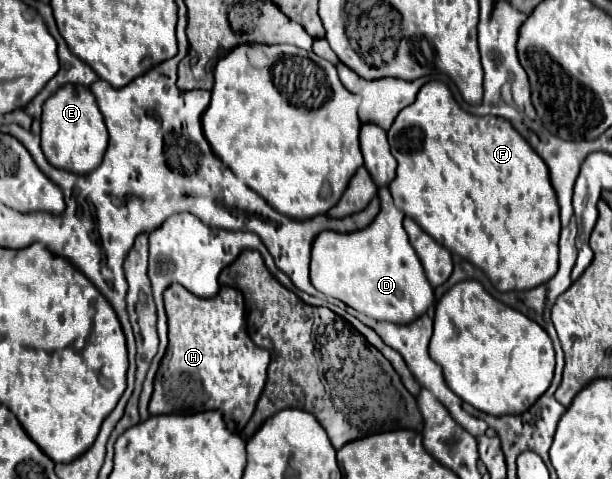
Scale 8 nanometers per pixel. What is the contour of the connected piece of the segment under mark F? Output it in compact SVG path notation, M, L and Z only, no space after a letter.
M431 80L427 82L419 94L417 100L403 108L399 112L399 116L395 118L393 126L387 132L389 136L389 144L391 144L391 154L397 160L397 176L395 180L389 184L391 196L397 204L397 208L413 218L429 236L433 236L439 244L443 244L445 248L449 248L453 254L473 262L475 266L479 266L489 280L493 282L493 286L501 292L509 292L509 290L529 290L535 288L547 280L551 280L551 276L555 276L557 272L557 256L559 256L559 232L561 232L561 222L559 222L559 204L557 204L557 194L551 186L551 178L549 178L549 168L543 164L543 160L537 156L537 152L533 152L533 148L527 144L527 140L521 138L521 134L511 126L509 120L505 118L497 118L497 116L473 116L469 112L465 112L453 98L451 90L447 84L439 82L439 80Z

